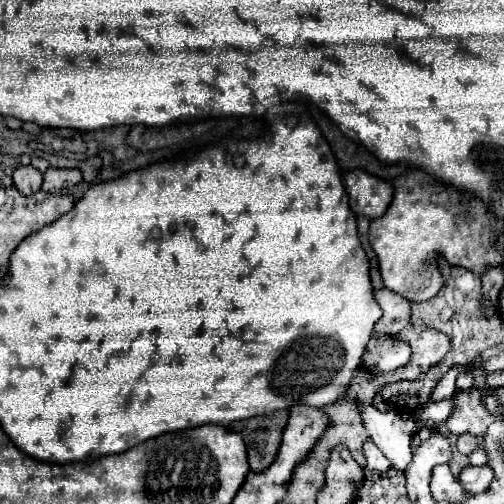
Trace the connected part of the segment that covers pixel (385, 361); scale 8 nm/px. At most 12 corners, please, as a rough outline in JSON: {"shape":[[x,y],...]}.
{"shape":[[373,334],[363,366],[383,374],[407,364],[411,348]]}

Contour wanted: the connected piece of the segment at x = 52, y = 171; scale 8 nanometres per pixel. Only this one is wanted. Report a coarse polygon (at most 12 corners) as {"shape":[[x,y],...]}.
{"shape":[[47,168],[43,190],[55,192],[83,180],[79,168]]}

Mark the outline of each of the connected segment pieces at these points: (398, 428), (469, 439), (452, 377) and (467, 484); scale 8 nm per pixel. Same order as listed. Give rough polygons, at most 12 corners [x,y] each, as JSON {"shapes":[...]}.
{"shapes":[[[359,406],[367,434],[397,470],[419,428],[405,412]],[[461,434],[455,446],[461,454],[469,454],[479,446],[477,436]],[[455,366],[443,375],[429,402],[450,398],[461,372],[475,371],[470,366]],[[465,466],[459,484],[467,492],[481,492],[491,482],[491,468]]]}

